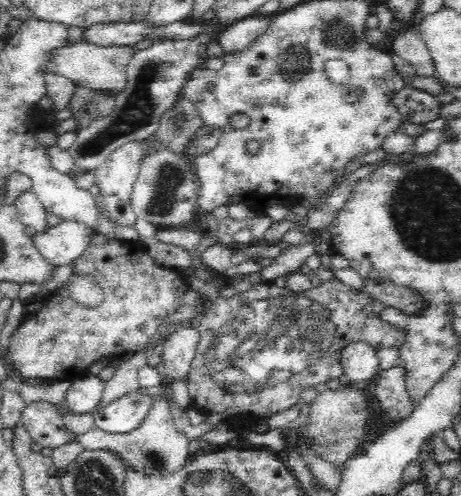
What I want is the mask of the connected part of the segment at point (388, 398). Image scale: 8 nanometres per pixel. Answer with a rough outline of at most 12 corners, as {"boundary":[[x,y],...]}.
{"boundary":[[401,366],[382,371],[375,396],[391,422],[407,418],[415,403]]}

